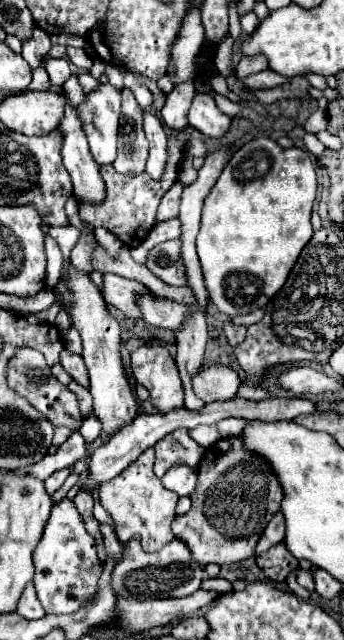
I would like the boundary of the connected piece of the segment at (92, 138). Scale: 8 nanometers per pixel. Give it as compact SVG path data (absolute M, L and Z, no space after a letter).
M104 84L96 92L88 94L78 106L78 118L88 138L90 154L98 166L106 166L116 160L120 104L120 92L116 92L114 86Z

